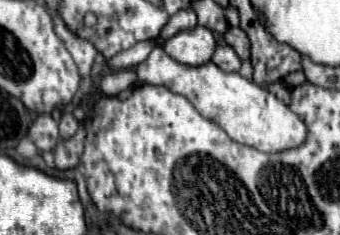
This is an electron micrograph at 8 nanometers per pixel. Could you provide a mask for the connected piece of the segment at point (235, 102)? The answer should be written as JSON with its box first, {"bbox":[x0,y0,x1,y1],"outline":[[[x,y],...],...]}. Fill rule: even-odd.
{"bbox":[137,45,307,153],"outline":[[[157,45],[149,57],[137,65],[137,77],[143,83],[163,85],[173,93],[187,97],[203,117],[215,121],[233,141],[239,141],[241,145],[255,147],[263,153],[281,153],[283,149],[295,149],[303,145],[307,139],[307,127],[283,101],[269,91],[259,89],[259,85],[241,77],[239,73],[221,71],[211,61],[207,65],[187,67],[171,59],[163,47]]]}

